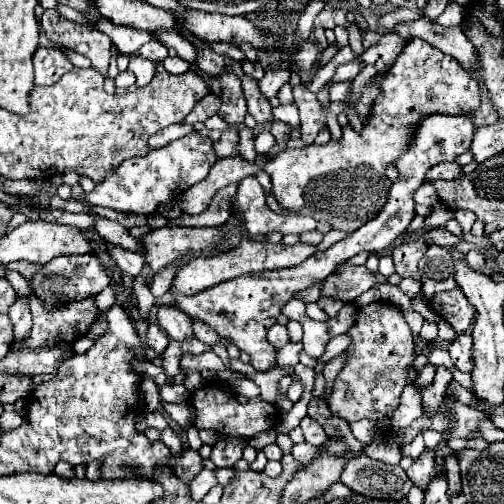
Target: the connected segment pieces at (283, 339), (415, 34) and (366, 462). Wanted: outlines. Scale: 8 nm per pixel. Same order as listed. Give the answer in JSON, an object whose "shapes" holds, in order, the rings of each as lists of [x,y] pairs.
{"shapes":[[[[281,324],[271,326],[271,328],[269,328],[269,332],[267,332],[267,338],[269,338],[269,342],[271,342],[277,350],[279,350],[279,348],[283,348],[285,344],[289,344],[287,328],[285,328],[285,326],[281,326]]],[[[419,18],[411,24],[401,24],[395,28],[401,38],[423,38],[431,46],[439,48],[445,54],[451,54],[463,68],[467,70],[477,70],[477,54],[473,50],[473,44],[463,36],[459,26],[445,28],[429,18]]],[[[365,454],[353,456],[347,462],[345,472],[341,474],[341,482],[365,498],[397,502],[405,500],[413,486],[399,464],[385,464]]]]}

